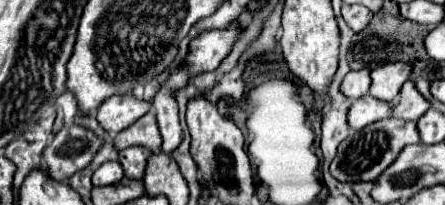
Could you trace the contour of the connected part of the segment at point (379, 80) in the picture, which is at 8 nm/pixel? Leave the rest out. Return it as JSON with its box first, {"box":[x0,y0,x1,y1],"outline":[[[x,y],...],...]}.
{"box":[369,61,411,101],"outline":[[[397,61],[397,63],[381,65],[371,71],[373,83],[371,83],[369,95],[383,101],[395,101],[403,83],[409,79],[409,75],[411,75],[411,65],[407,63]]]}

